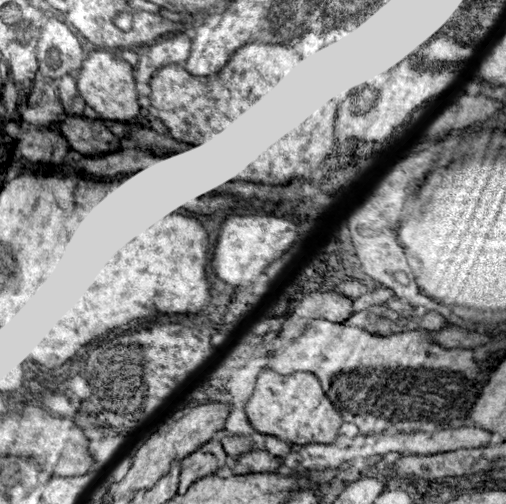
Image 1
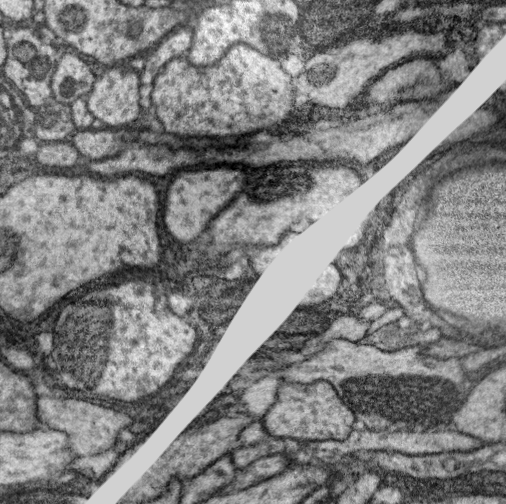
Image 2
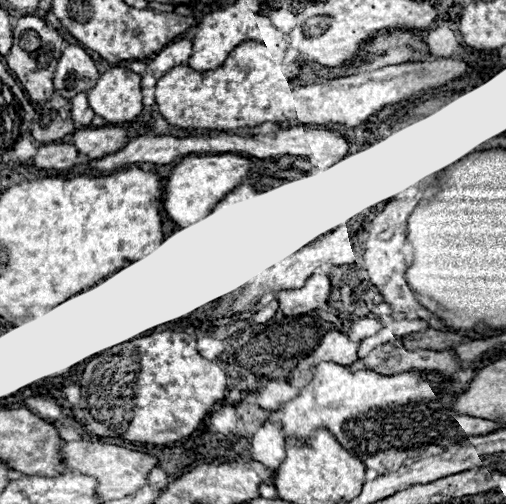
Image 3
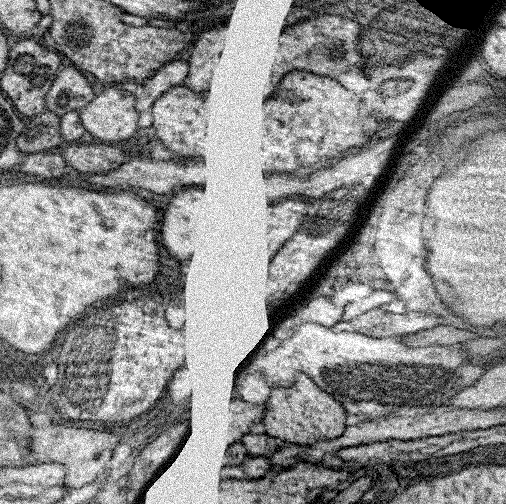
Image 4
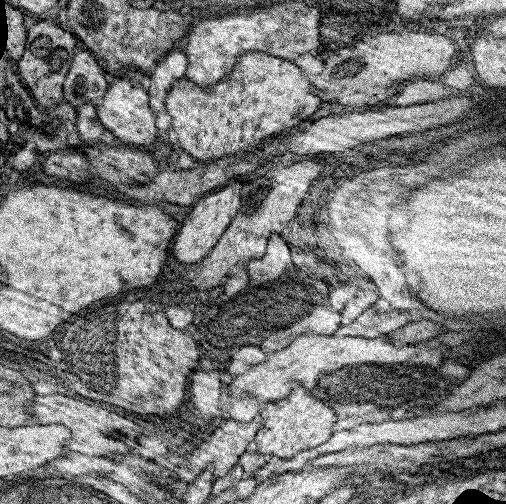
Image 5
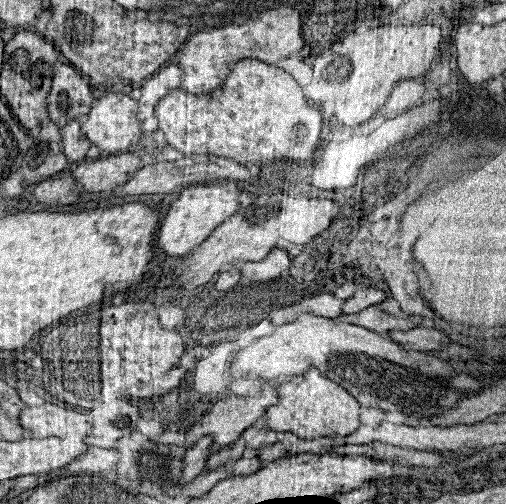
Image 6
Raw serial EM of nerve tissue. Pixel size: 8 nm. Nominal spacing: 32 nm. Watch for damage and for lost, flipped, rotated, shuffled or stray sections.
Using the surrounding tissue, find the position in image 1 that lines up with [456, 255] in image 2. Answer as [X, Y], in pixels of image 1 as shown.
[459, 242]

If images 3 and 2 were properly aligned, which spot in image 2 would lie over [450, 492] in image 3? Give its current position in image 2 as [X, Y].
[424, 473]

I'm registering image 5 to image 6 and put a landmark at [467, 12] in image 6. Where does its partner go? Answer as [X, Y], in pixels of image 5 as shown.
[483, 22]

